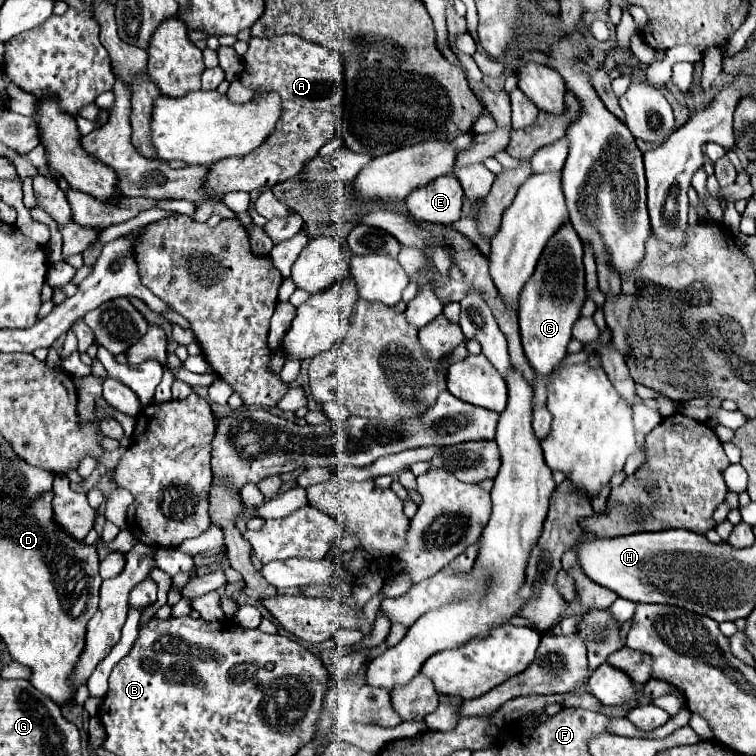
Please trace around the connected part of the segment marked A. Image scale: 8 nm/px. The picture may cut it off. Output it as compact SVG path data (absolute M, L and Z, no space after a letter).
M270 37L248 41L250 49L244 55L244 85L258 89L260 95L276 91L282 97L284 113L268 143L252 151L248 157L228 157L212 165L212 185L228 191L254 191L258 187L274 187L296 177L302 167L318 155L318 149L336 135L340 115L340 99L344 89L342 59L336 51L310 43L302 37Z

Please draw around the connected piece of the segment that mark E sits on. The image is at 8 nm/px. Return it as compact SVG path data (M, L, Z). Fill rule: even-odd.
M442 175L426 187L414 189L406 199L406 207L418 221L452 225L462 217L462 201L464 191L460 181L452 175Z

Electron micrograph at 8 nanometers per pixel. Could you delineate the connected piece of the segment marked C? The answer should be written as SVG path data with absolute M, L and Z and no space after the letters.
M566 221L546 243L534 275L520 293L518 309L519 332L524 353L538 375L550 375L566 355L566 345L572 339L572 325L580 315L580 305L586 299L582 243L572 223Z

